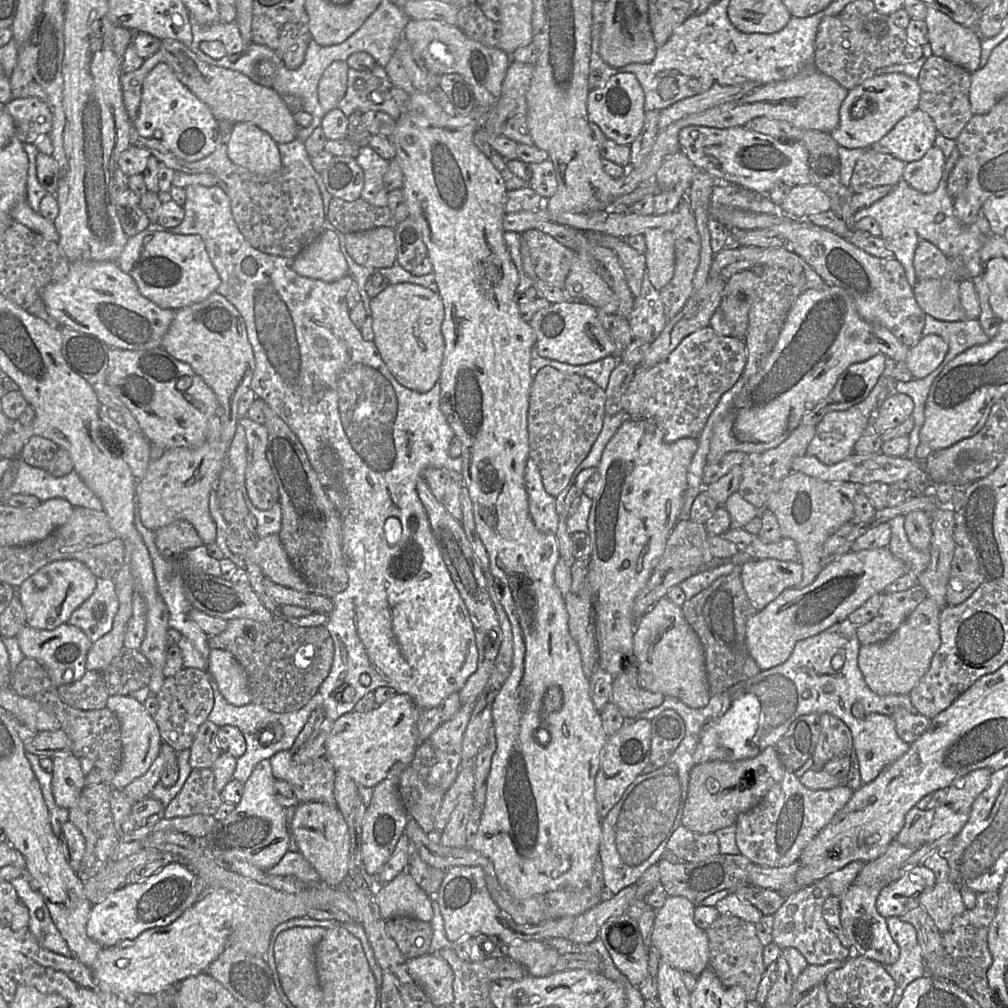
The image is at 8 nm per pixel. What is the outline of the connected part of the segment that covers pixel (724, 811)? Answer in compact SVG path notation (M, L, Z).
M774 746L753 758L729 762L712 760L696 765L690 772L681 825L699 834L715 833L735 825L740 814L756 806L782 780L784 771Z

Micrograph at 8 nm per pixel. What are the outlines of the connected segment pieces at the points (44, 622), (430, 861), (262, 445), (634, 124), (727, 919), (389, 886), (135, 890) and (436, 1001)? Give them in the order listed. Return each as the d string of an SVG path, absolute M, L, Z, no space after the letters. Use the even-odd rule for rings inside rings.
M58 560L45 565L16 589L26 625L39 630L53 630L68 623L71 614L93 594L96 584L97 577L78 560Z
M408 818L404 834L421 859L430 867L442 870L455 866L481 867L487 875L495 875L493 864L486 856L468 847L453 848L441 845L441 832L426 834L414 819Z
M239 417L246 437L245 487L253 505L259 510L269 510L279 502L279 492L266 458L268 432L263 424L248 417Z
M628 72L616 73L603 87L589 91L588 118L600 128L607 139L618 145L630 146L644 124L644 102L644 92L636 76Z
M722 914L718 915L705 933L709 944L709 968L724 986L739 986L745 992L746 1001L754 1001L766 969L763 964L763 946L756 936L755 924L730 914Z
M407 871L400 873L390 882L379 885L375 889L375 897L381 915L386 920L396 916L410 916L431 922L433 918L432 898L418 886Z
M170 861L145 880L124 885L92 906L86 933L103 948L134 940L142 932L173 923L203 895L203 884L183 862Z
M426 954L407 961L411 977L422 987L435 1007L454 1001L454 973L438 954Z

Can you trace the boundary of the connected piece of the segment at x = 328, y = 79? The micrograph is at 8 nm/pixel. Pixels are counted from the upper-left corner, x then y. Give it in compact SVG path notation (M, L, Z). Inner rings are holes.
M338 60L324 71L318 85L318 99L325 113L337 108L345 96L349 68L346 61Z

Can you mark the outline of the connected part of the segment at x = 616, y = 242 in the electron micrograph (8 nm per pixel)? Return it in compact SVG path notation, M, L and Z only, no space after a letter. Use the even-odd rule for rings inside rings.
M584 232L596 244L611 249L617 255L623 269L628 287L634 297L639 296L642 288L646 260L643 253L630 247L625 239L600 232Z

